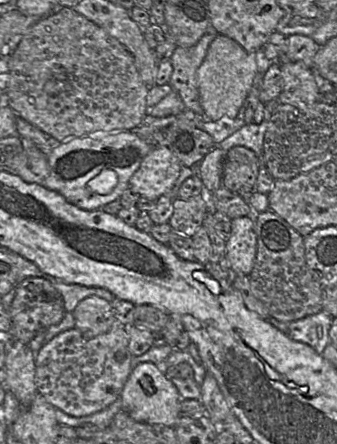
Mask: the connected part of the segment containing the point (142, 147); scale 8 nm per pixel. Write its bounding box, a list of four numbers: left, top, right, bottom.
[43,130,153,210]

